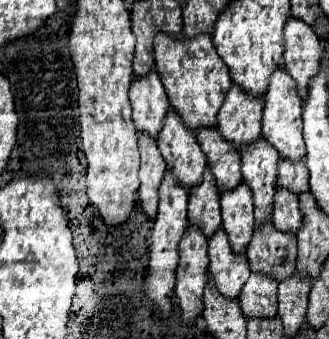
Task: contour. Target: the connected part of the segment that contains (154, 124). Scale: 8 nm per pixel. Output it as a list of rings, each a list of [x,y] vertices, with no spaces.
[[[153,70],[147,76],[133,80],[129,98],[133,106],[135,128],[157,140],[163,128],[163,118],[169,112],[169,98],[159,82],[159,74]]]

